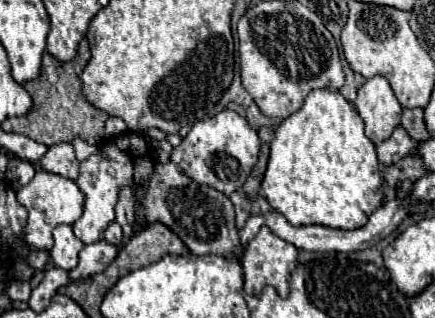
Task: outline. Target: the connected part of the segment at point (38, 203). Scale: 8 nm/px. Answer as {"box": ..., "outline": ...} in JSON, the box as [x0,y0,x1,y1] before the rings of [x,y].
{"box":[17,170,83,250],"outline":[[[45,170],[37,172],[29,184],[17,190],[17,202],[21,202],[29,212],[29,218],[23,226],[23,242],[31,250],[51,250],[53,246],[51,230],[59,224],[73,224],[83,212],[83,194],[79,186],[69,178],[61,178]]]}

